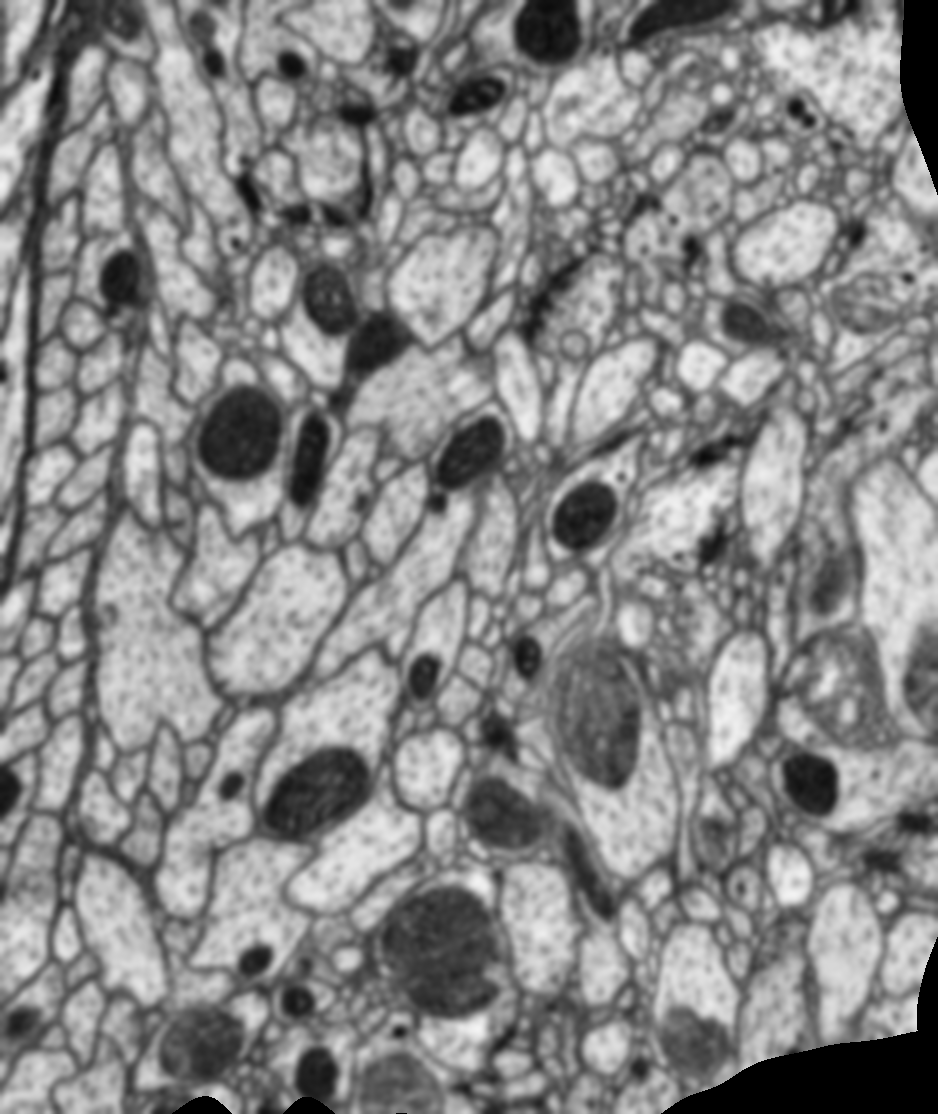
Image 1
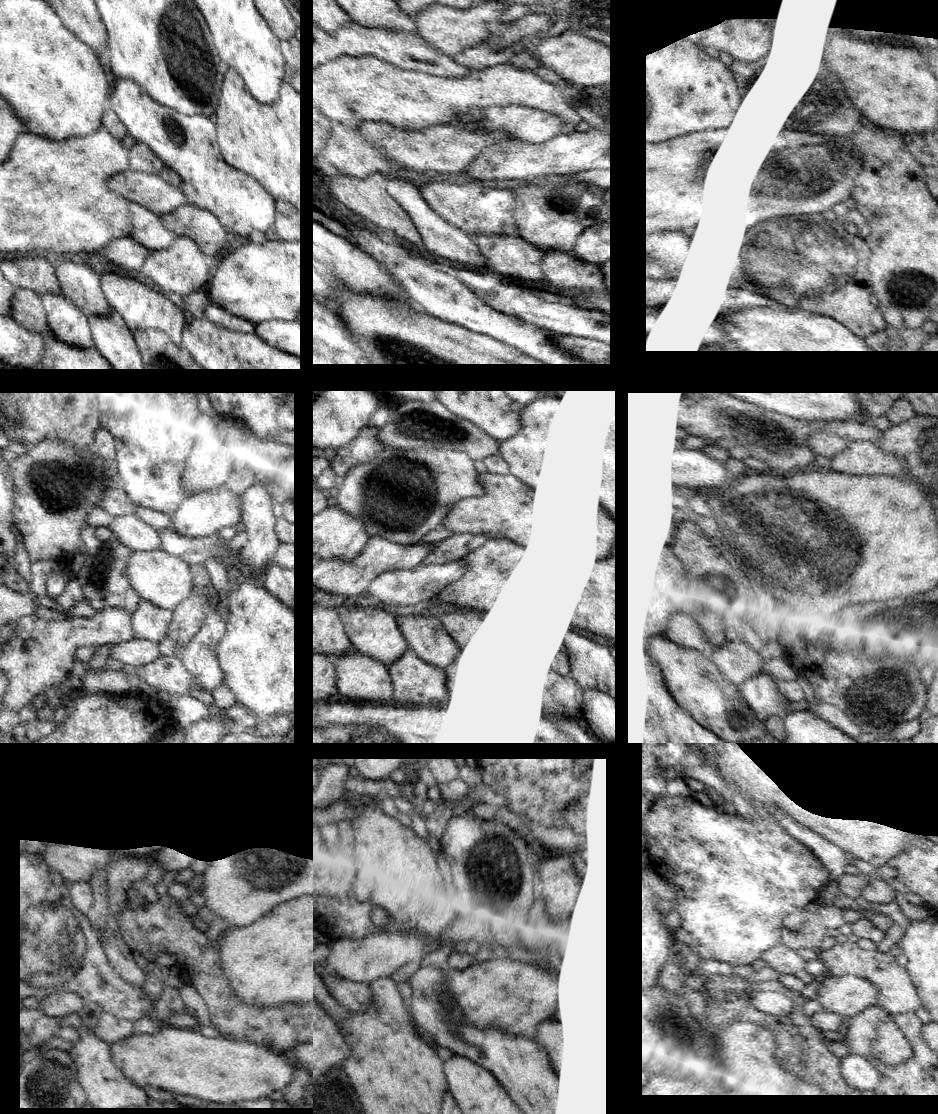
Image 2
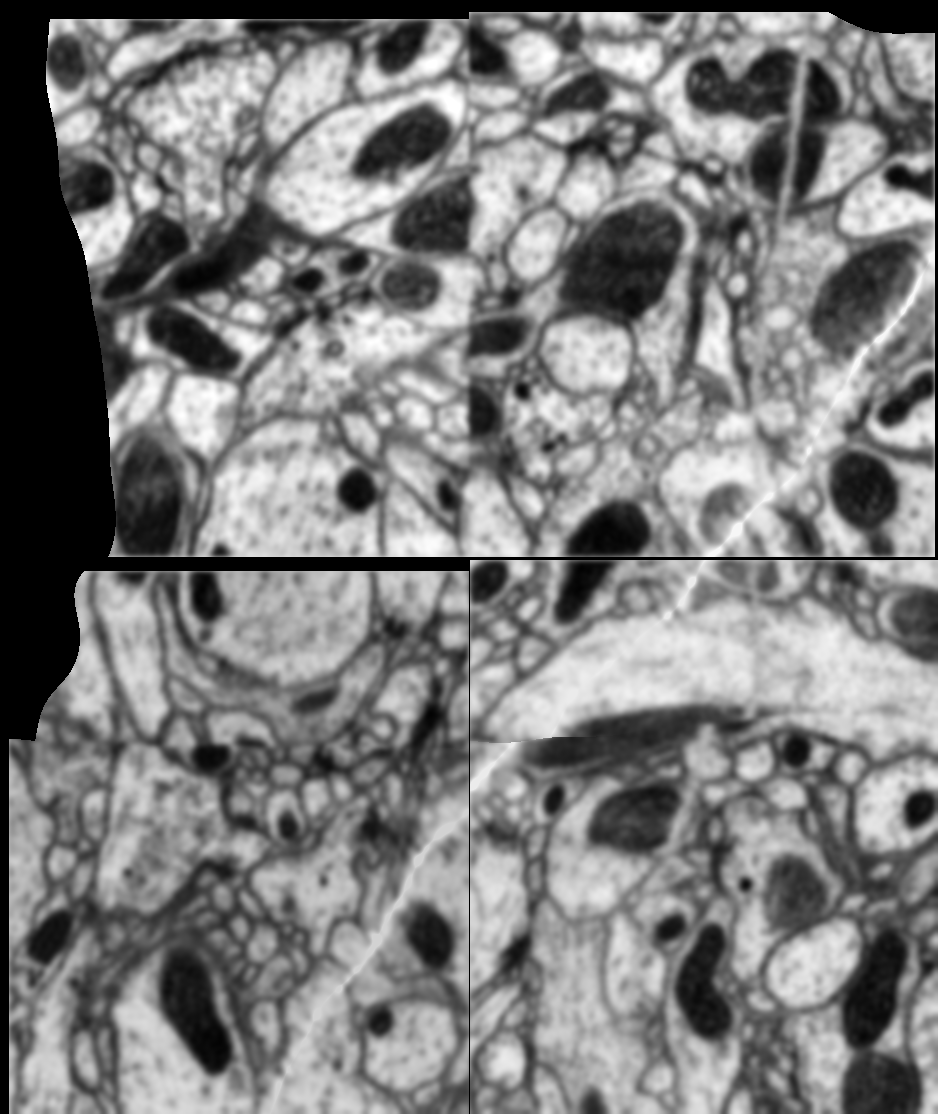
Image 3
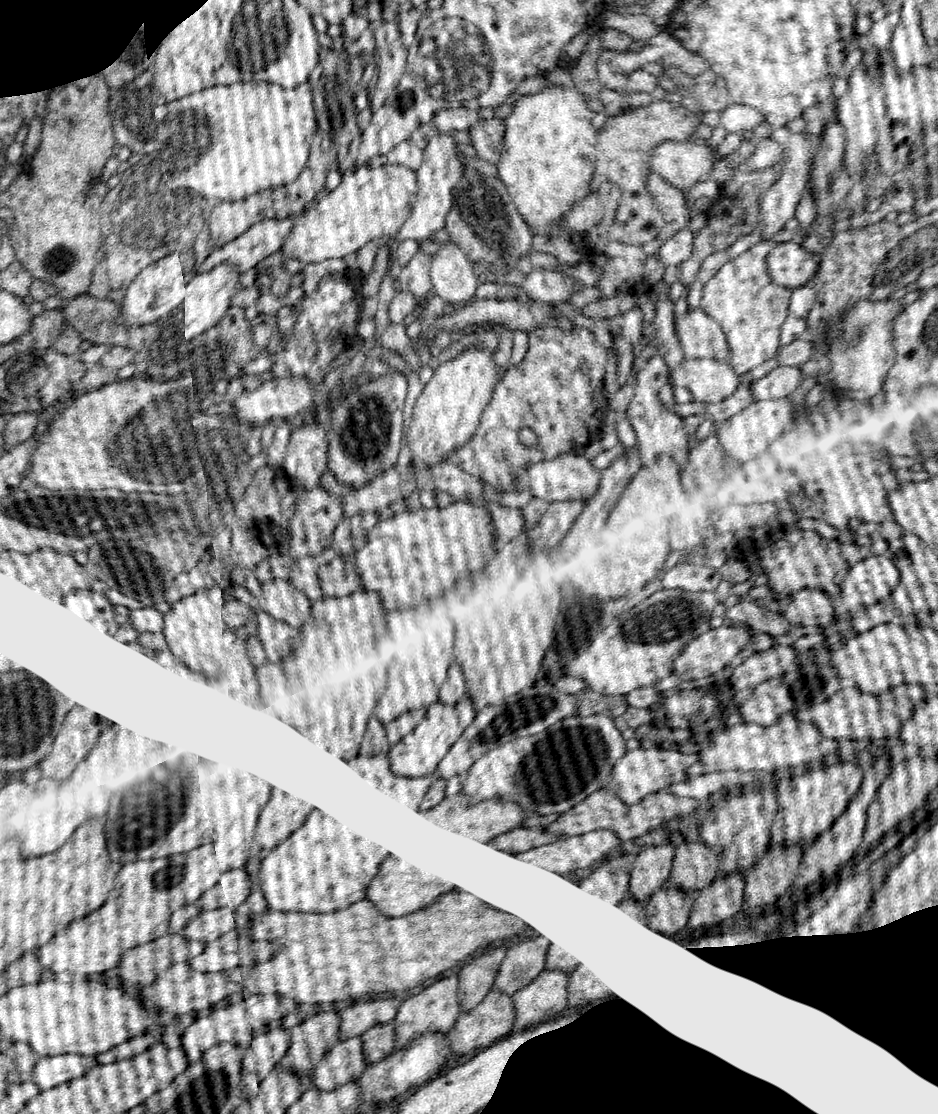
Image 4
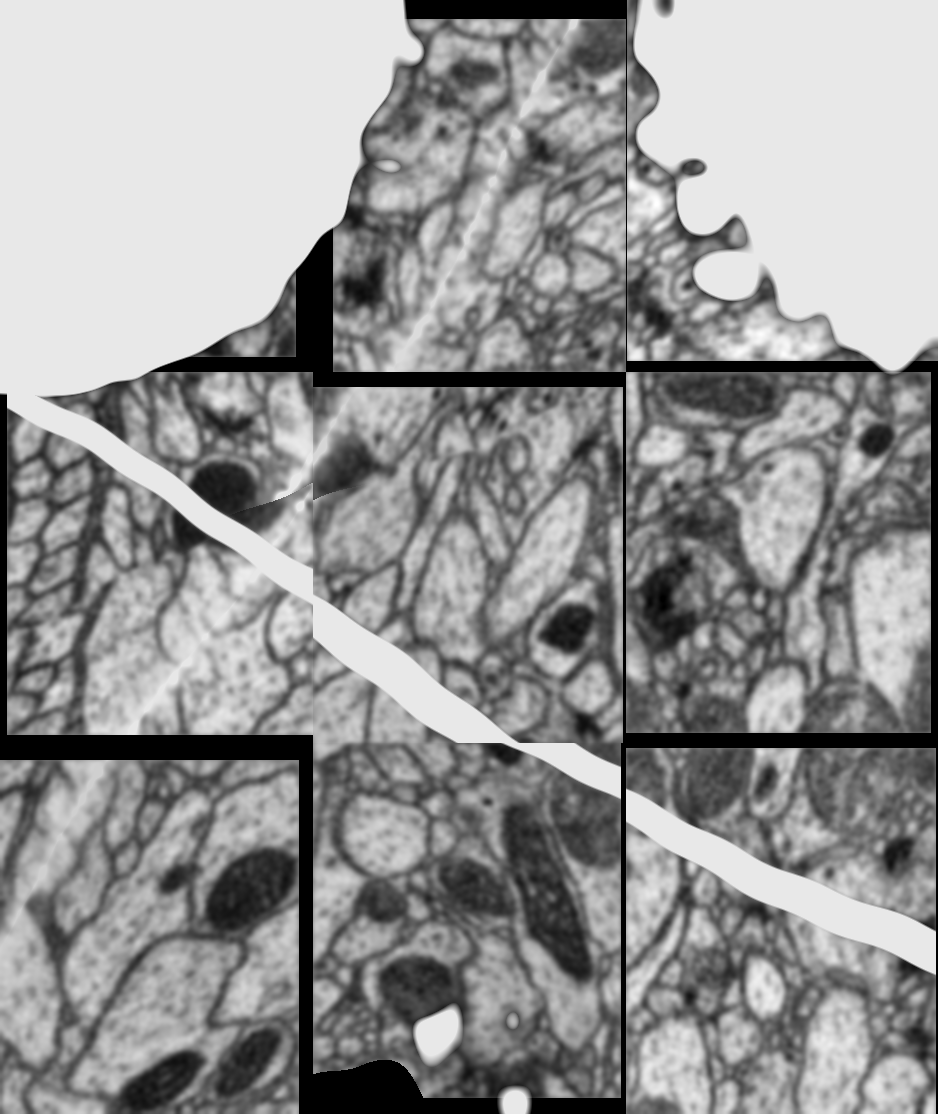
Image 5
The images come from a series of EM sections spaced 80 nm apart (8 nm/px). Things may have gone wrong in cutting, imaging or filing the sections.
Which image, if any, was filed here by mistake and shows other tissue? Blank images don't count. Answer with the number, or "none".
3

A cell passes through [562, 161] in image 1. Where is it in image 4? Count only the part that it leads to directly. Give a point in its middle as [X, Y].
[710, 381]

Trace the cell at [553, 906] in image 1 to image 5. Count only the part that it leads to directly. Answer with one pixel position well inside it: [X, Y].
[502, 998]

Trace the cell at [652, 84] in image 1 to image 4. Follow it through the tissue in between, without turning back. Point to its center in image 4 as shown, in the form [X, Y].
[776, 207]

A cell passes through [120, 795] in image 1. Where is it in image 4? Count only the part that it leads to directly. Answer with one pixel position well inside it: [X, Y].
[224, 953]

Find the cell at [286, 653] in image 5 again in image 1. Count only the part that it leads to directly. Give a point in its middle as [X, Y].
[348, 493]

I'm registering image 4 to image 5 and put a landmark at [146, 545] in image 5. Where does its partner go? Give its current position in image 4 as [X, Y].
[553, 833]

